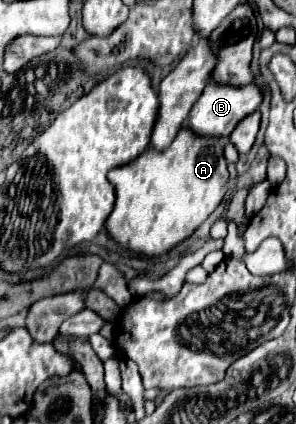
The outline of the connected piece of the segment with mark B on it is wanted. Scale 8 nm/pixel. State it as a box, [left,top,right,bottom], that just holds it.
[188,82,264,136]

